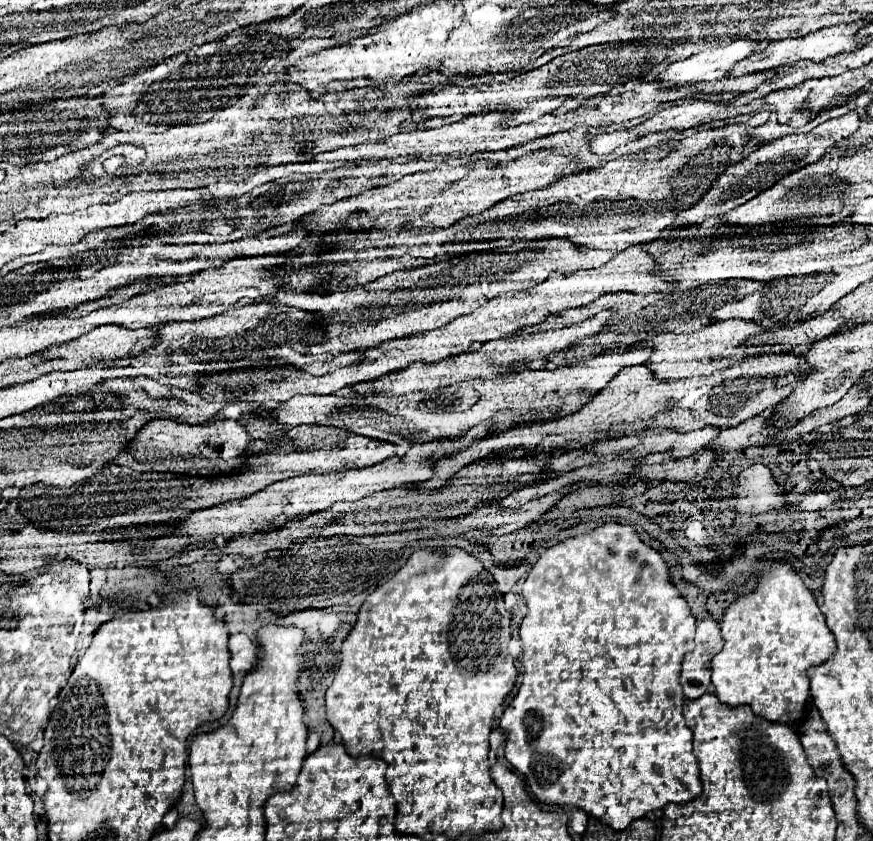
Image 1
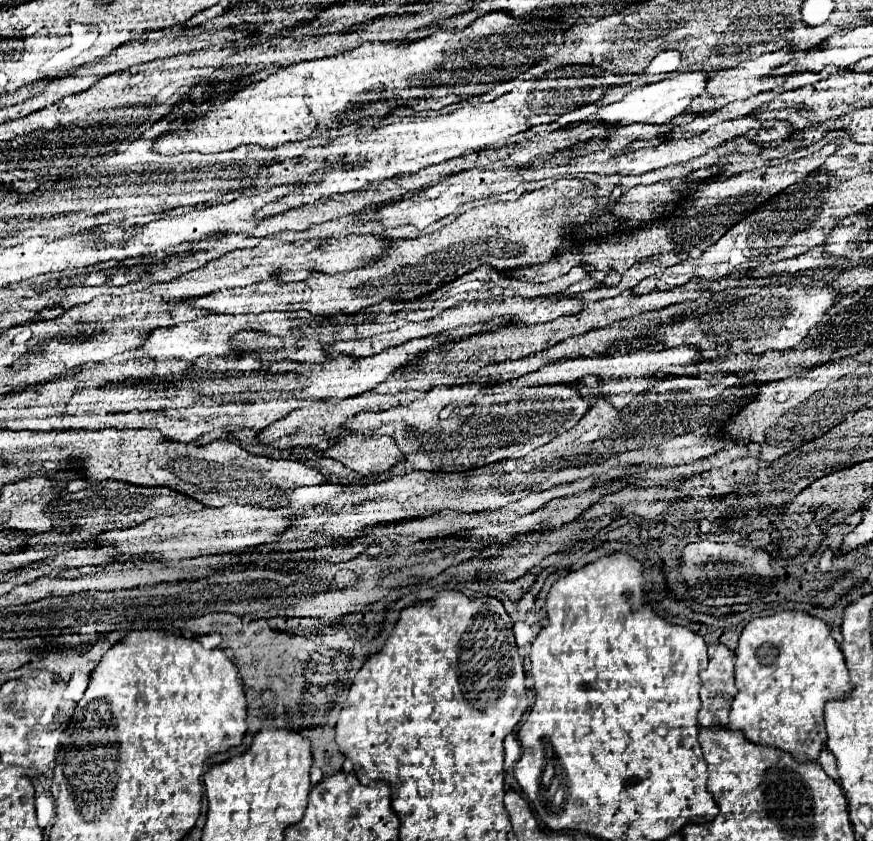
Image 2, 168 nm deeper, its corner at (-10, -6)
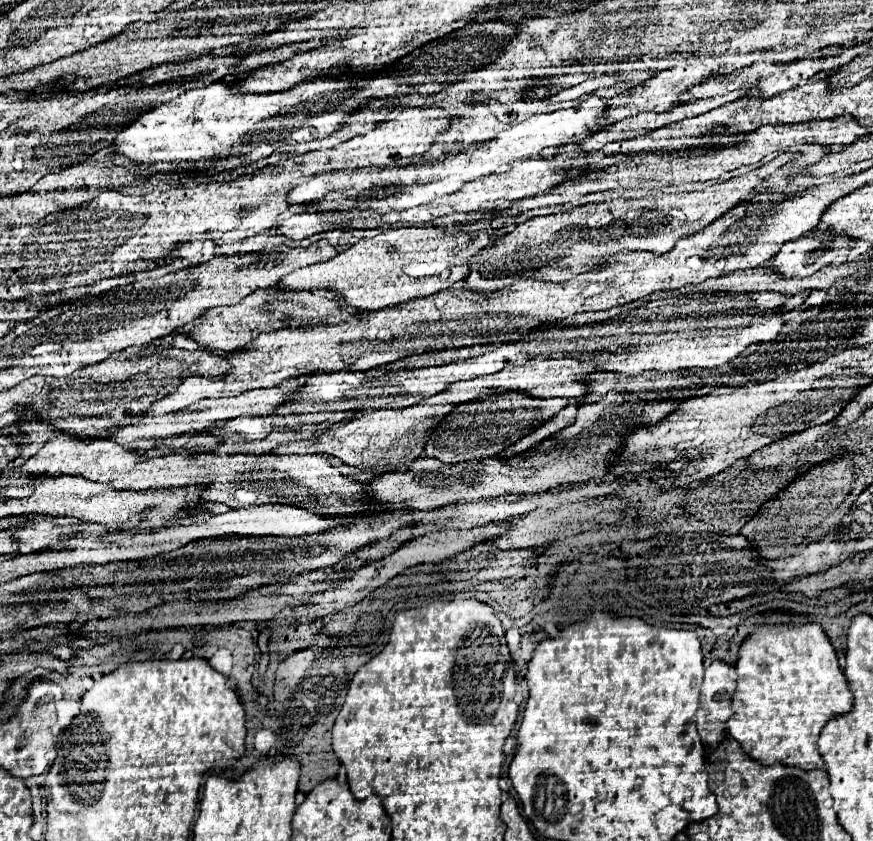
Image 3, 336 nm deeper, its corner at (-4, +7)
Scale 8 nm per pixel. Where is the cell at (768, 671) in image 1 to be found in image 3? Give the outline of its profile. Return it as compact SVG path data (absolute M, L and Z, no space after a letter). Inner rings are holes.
M756 624L756 632L750 634L738 650L736 674L738 686L732 696L734 714L728 718L726 728L736 738L750 758L762 764L794 764L800 768L824 768L824 760L818 754L818 734L822 726L842 712L852 708L852 690L838 664L838 656L830 638L820 624Z

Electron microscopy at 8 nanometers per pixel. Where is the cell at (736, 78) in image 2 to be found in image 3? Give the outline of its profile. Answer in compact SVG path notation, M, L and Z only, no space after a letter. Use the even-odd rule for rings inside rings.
M715 58L709 64L695 64L686 65L685 67L674 67L660 74L656 74L654 78L646 80L644 84L616 96L616 98L610 98L608 100L608 110L606 110L606 116L604 116L604 124L614 124L614 122L620 122L628 116L636 116L638 112L644 112L644 110L654 110L654 112L666 112L666 110L672 110L674 106L678 106L680 102L678 96L680 94L690 90L693 86L703 82L710 77L712 73L718 69L719 62Z

